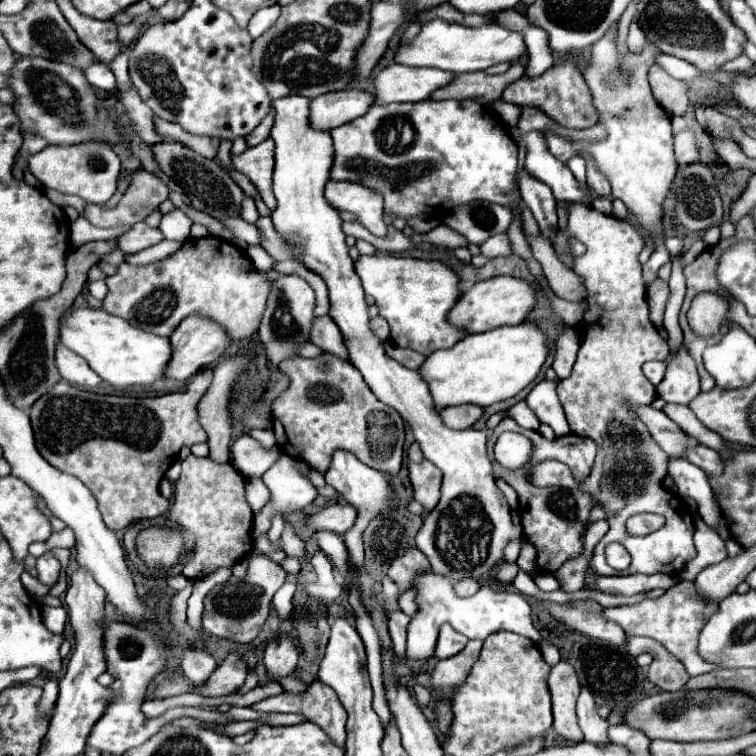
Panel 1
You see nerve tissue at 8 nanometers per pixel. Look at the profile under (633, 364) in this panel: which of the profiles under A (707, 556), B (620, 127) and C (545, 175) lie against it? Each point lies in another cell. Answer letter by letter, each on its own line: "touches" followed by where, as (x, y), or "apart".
A: touches (694, 545)
B: touches (642, 275)
C: touches (579, 202)

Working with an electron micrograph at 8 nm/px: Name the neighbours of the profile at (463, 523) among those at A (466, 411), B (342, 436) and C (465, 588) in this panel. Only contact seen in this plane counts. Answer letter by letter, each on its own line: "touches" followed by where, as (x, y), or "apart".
A: touches (449, 426)
B: touches (375, 394)
C: touches (465, 578)

